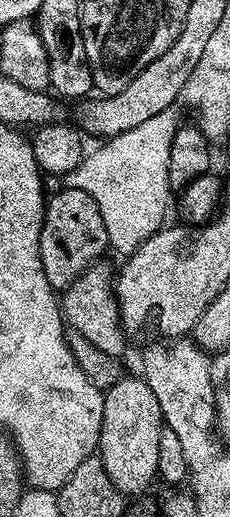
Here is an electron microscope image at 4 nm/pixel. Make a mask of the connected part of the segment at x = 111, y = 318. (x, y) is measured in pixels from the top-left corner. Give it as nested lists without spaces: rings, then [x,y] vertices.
[[[97,261],[82,272],[68,287],[63,288],[62,298],[59,300],[60,310],[65,324],[71,330],[82,333],[94,349],[102,349],[110,357],[120,359],[124,351],[124,322],[120,320],[120,306],[116,300],[116,285],[114,271]]]

